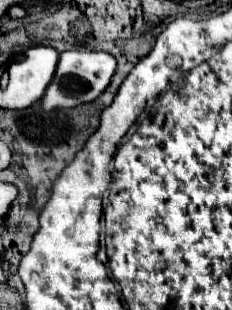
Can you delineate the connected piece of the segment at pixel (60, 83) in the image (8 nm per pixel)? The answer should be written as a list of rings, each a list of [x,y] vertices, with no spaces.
[[[64,51],[60,53],[56,79],[52,79],[52,85],[48,85],[42,97],[42,107],[50,111],[50,109],[64,109],[64,107],[70,109],[80,103],[90,103],[102,95],[114,71],[116,71],[116,59],[108,51]]]

